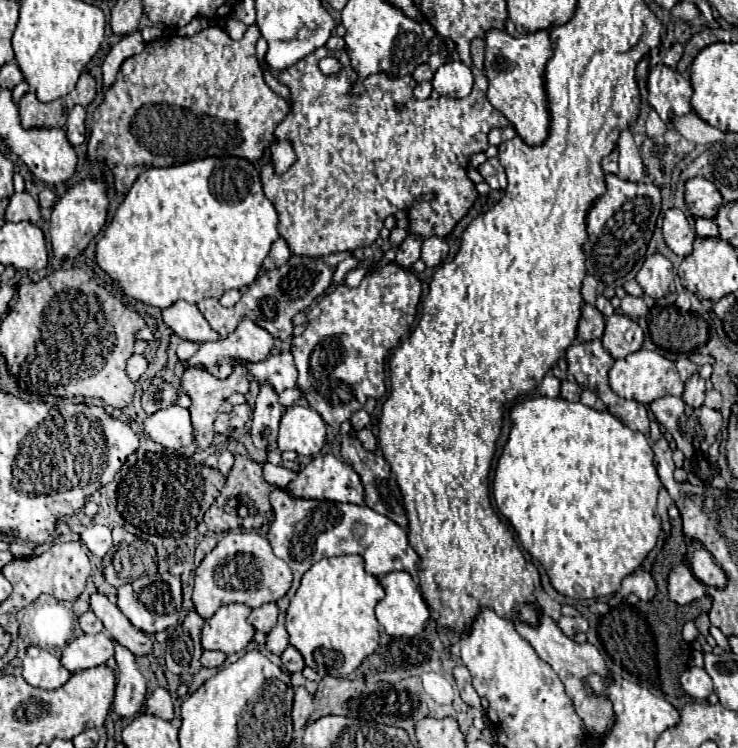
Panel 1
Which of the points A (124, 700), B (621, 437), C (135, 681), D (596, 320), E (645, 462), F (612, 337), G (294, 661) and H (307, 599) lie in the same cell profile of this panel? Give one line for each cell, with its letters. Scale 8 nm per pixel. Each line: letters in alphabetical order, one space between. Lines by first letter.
A C
B E
D
F
G
H

